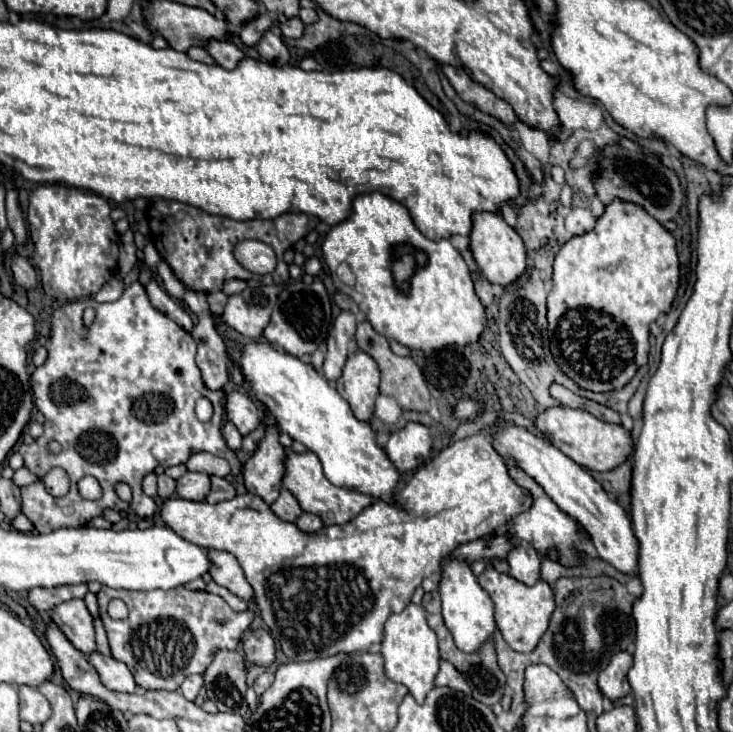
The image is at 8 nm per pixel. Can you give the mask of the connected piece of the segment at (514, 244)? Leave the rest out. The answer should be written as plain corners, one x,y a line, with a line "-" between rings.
476,213
474,217
474,227
470,233
470,249
474,253
474,259
480,267
480,271
484,273
484,277
494,283
494,285
510,285
516,279
520,279
528,267
526,263
526,247
520,239
520,235
506,225
506,221
496,215
496,213

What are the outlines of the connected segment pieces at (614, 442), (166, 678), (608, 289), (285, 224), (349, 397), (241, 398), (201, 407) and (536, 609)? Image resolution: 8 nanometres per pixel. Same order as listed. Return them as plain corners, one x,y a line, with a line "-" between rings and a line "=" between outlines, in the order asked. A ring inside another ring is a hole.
550,407
544,413
538,415
536,427
544,431
548,437
552,435
552,445
558,447
564,455
574,459
578,465
590,469
590,471
610,471
620,467
634,451
634,439
632,431
628,431
624,425
606,423
602,419
596,419
584,409
570,409
570,407
=
102,587
98,591
98,605
100,605
100,619
104,623
104,629
108,633
108,643
112,657
126,663
128,669
132,671
136,683
142,689
178,689
180,683
194,673
204,673
204,669
212,663
212,657
220,649
236,649
242,633
250,627
254,615
252,611
242,611
236,613
228,607
228,603
212,595
208,591
186,591
184,587
178,587
174,591
126,591
126,589
112,589
112,587
-
112,599
122,599
126,607
130,609
128,619
124,621
114,621
110,619
106,607
=
614,199
606,205
596,227
566,241
554,261
554,289
548,295
548,339
556,363
580,387
612,391
624,387
636,369
648,361
650,323
670,311
678,291
680,263
674,235
642,205
=
156,199
156,207
154,207
154,201
150,203
148,223
150,223
152,241
158,249
158,253
172,267
174,275
182,281
182,285
190,291
214,293
214,291
220,291
224,281
228,281
228,279
248,281
254,277
232,255
232,247
244,239
258,239
262,243
270,243
278,255
278,265
272,271
272,283
278,285
278,283
288,281
290,273
288,273
288,263
282,257
284,251
288,247
292,247
298,239
306,237
320,223
320,219
314,215
304,215
304,213
284,213
284,215
280,215
276,219
268,219
268,221
264,221
264,219
234,221
230,217
210,215
194,205
=
354,349
346,359
340,379
336,379
336,391
348,401
358,419
368,421
374,413
378,383
380,369
376,361
366,351
=
232,391
226,395
226,415
238,427
240,435
248,435
260,425
258,407
248,395
238,391
=
202,397
197,400
195,413
200,421
208,421
213,415
213,407
208,399
=
488,565
478,575
478,583
494,601
496,625
498,625
502,637
506,639
506,643
514,651
530,653
538,645
544,631
548,629
548,621
550,621
550,615
554,611
554,593
552,593
550,585
540,579
536,585
528,587
528,585
516,581
514,577
506,575
506,573
498,573
492,565

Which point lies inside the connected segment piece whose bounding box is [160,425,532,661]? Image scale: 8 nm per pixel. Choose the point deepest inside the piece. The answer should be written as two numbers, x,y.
331,592

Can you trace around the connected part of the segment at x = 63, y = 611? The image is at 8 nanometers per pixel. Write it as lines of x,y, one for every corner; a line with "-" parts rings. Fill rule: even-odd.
72,599
56,605
50,617
78,651
82,651
84,655
90,655
96,651
92,615
88,613
82,599

